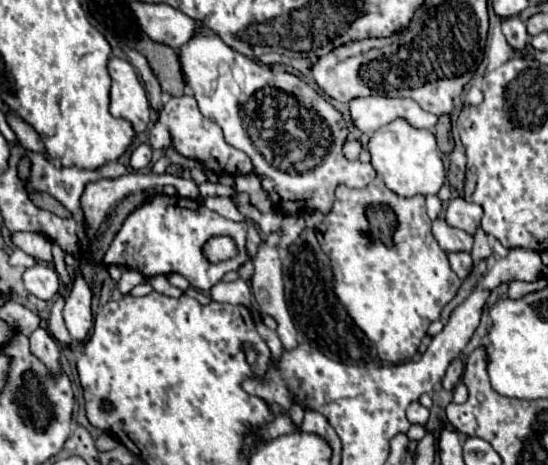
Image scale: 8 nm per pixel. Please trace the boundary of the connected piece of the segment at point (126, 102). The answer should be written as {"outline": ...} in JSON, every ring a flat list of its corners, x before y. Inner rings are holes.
{"outline":[[123,58,109,60,111,86,111,114,133,124,135,132,143,132,151,120,151,108,145,90,135,74,135,68]]}

